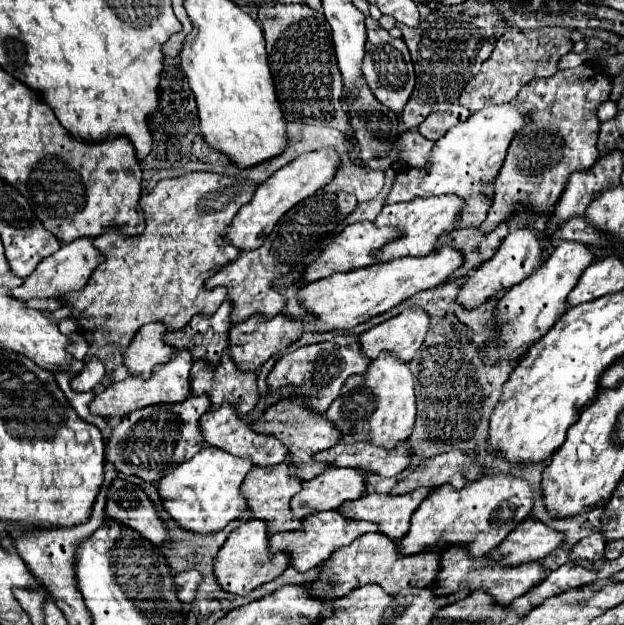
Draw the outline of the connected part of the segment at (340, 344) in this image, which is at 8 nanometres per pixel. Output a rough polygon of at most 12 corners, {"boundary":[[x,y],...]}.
{"boundary":[[358,337],[286,353],[268,391],[296,387],[322,415],[368,359]]}

